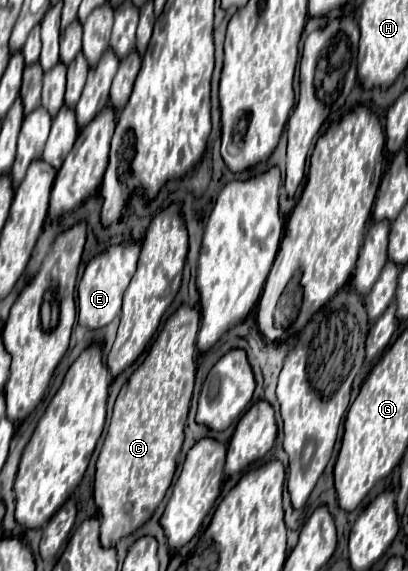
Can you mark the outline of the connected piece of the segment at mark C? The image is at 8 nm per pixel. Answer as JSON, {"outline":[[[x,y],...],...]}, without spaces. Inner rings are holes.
{"outline":[[[178,307],[166,319],[140,367],[118,393],[108,435],[96,462],[94,481],[94,501],[102,513],[100,543],[104,547],[116,545],[120,537],[144,525],[172,483],[195,385],[198,327],[198,309]]]}

